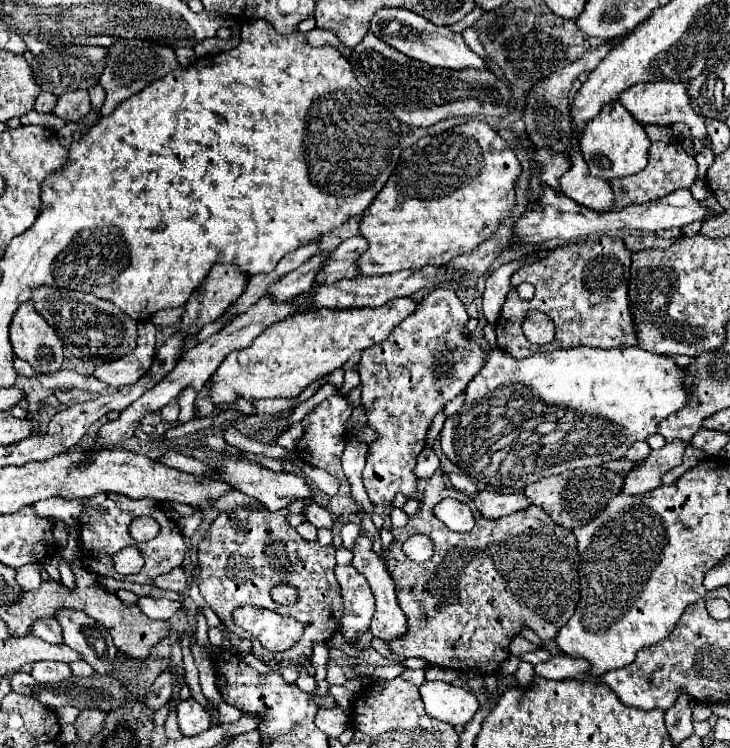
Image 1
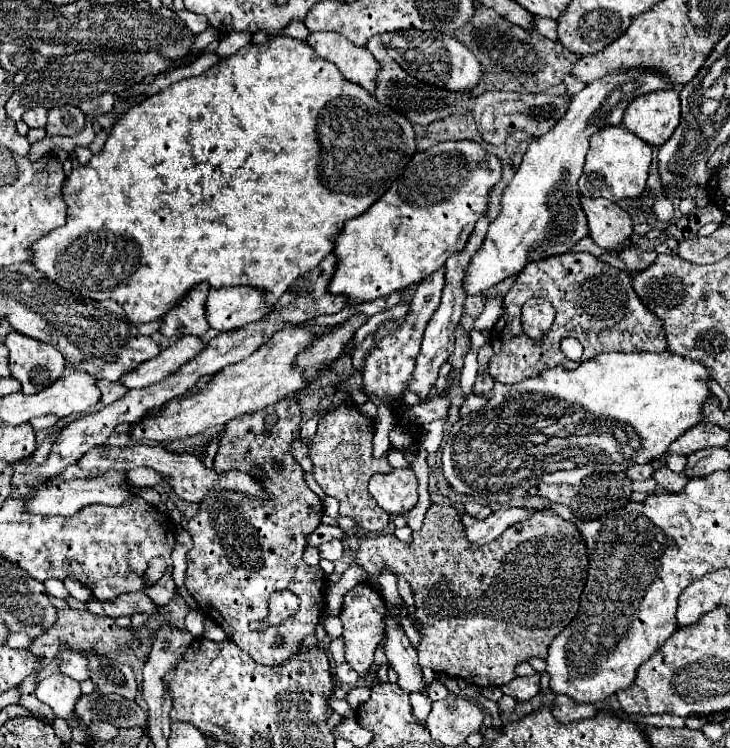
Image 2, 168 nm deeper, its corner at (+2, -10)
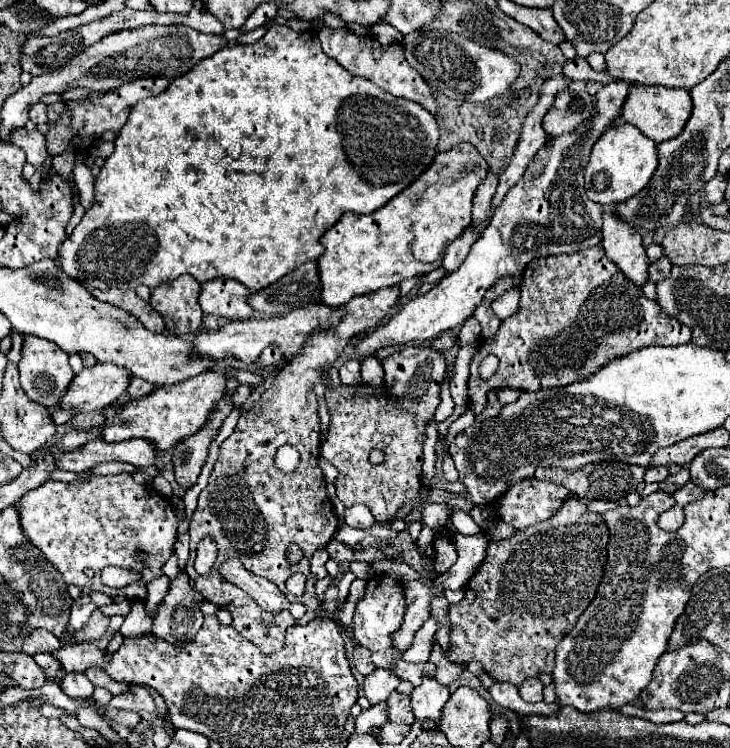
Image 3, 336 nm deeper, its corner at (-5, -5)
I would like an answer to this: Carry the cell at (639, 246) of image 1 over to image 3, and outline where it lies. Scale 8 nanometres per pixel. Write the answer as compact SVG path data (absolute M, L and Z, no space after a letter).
M666 256L660 258L658 262L652 262L650 264L650 282L658 284L660 280L664 280L664 278L670 276L670 270L672 270L672 264L670 264L670 260Z

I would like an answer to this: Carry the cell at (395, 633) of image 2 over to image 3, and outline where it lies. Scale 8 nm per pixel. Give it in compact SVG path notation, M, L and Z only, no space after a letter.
M426 678L422 686L414 688L412 692L412 712L414 718L422 724L426 732L434 732L440 728L442 708L450 698L450 690L434 678Z

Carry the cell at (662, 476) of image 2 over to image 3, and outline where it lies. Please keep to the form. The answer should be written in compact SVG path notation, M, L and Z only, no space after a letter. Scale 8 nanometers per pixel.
M688 482L686 486L682 486L682 488L678 490L678 494L676 494L674 498L676 498L676 502L678 502L680 506L686 506L686 504L690 504L690 502L700 500L702 496L704 496L704 490L702 490L700 486L696 486L694 482Z

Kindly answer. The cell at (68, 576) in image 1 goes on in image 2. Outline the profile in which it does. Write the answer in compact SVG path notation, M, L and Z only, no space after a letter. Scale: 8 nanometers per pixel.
M145 591L139 593L123 593L115 599L103 601L97 597L91 597L85 601L85 609L93 615L105 615L105 617L121 617L121 615L135 615L135 613L147 613L155 615L157 605L151 601L151 597Z

